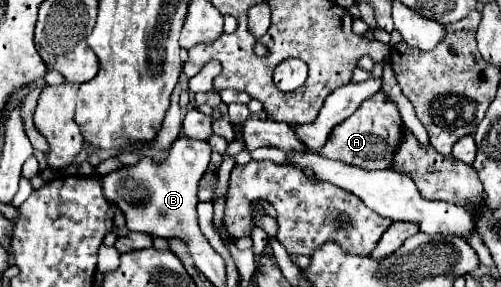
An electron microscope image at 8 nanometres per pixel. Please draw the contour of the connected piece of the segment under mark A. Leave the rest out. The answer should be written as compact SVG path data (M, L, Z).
M383 91L375 93L371 99L363 101L361 107L355 111L355 115L347 117L335 131L331 131L323 151L319 155L335 161L343 161L347 165L361 167L365 171L375 171L375 169L389 169L391 165L391 155L395 153L395 147L399 145L399 139L403 135L401 129L401 115L397 107L387 99Z

